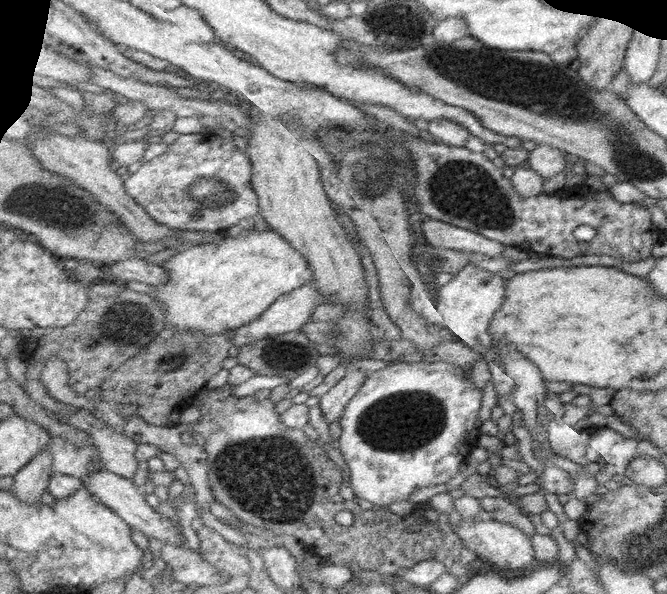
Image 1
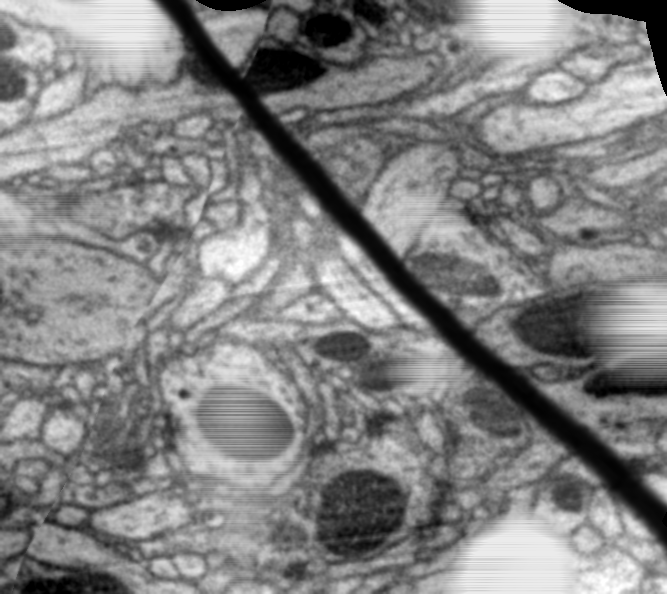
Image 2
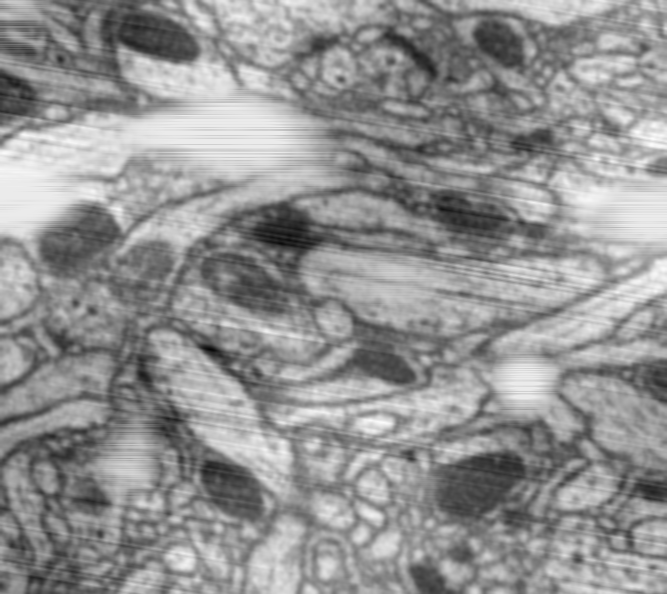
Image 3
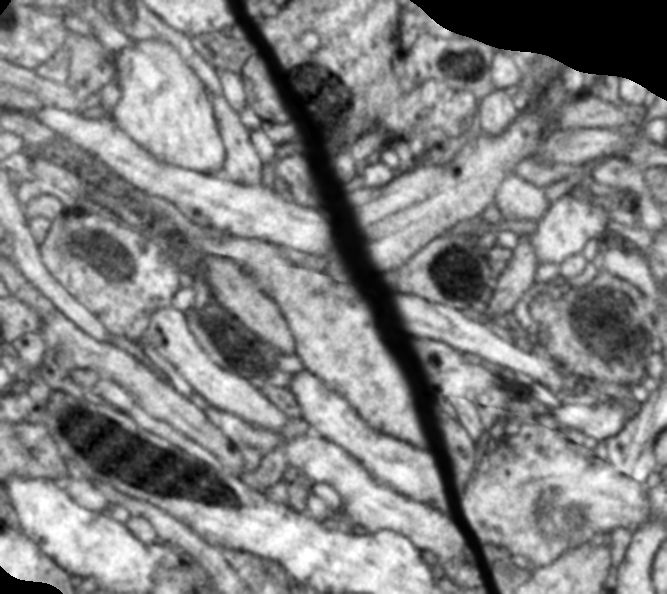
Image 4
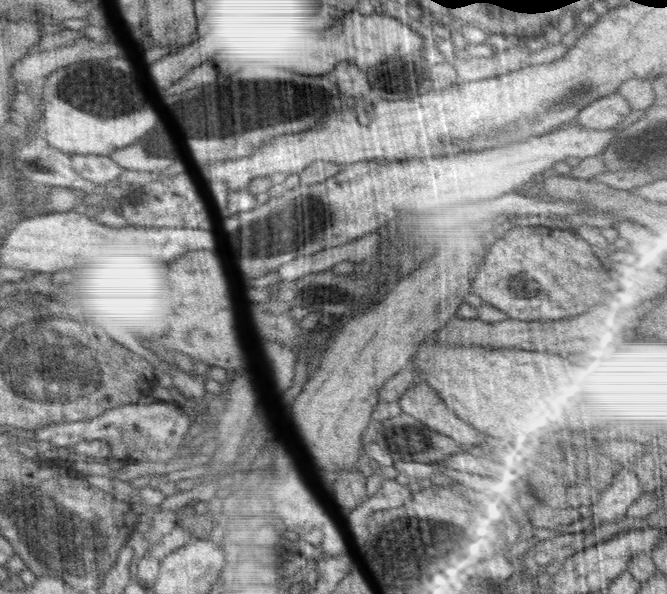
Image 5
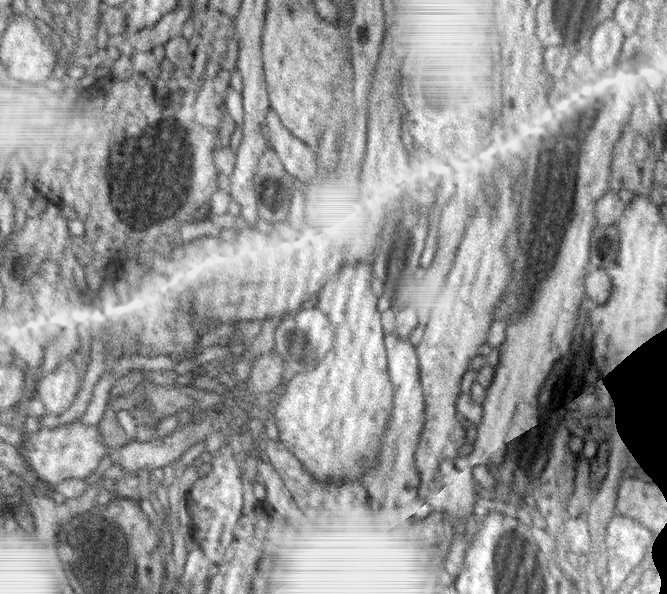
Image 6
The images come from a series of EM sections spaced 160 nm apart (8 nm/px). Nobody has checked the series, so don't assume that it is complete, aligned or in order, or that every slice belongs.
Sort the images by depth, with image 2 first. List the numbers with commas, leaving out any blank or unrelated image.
2, 1, 5, 6, 4, 3

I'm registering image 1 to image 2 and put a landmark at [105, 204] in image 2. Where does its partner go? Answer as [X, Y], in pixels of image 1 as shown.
[607, 225]

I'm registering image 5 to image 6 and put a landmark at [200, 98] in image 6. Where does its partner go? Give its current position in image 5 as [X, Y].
[518, 498]

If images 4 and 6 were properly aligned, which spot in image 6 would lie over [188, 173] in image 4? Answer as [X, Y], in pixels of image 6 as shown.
[318, 105]

